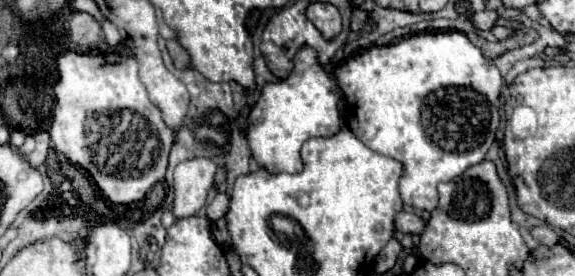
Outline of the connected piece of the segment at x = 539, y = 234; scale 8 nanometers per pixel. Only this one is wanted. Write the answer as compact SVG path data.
M535 226L535 228L531 228L529 232L531 232L531 236L533 236L535 240L539 240L539 242L545 244L545 246L555 246L555 244L559 242L559 236L557 236L551 228L547 228L547 226Z

